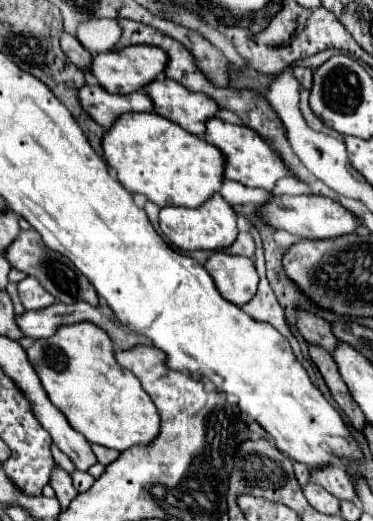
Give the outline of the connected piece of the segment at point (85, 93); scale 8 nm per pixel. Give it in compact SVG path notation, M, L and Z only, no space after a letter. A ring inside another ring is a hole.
M85 85L79 91L79 101L93 121L109 129L123 113L153 111L153 101L147 93L135 91L131 95L111 95L101 85Z

